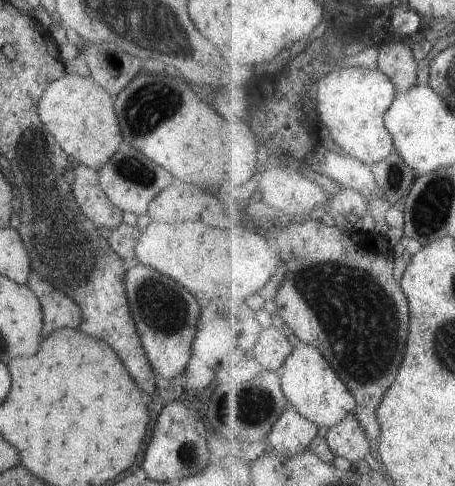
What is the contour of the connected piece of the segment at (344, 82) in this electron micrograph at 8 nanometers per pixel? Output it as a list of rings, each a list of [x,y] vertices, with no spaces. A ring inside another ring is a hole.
[[[360,66],[339,67],[321,77],[314,103],[319,122],[329,132],[333,143],[349,156],[372,167],[396,150],[394,138],[385,126],[385,117],[387,109],[398,97],[397,93],[394,82],[380,70]]]

